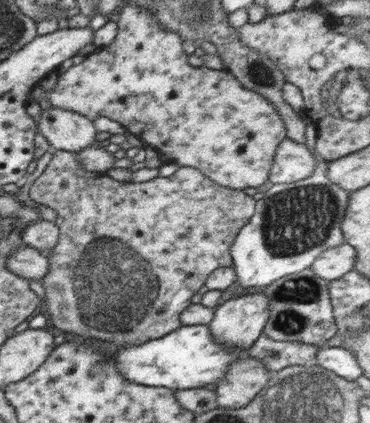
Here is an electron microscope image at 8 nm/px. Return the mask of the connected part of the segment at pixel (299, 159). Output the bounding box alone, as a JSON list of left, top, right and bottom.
[268,137,316,184]

